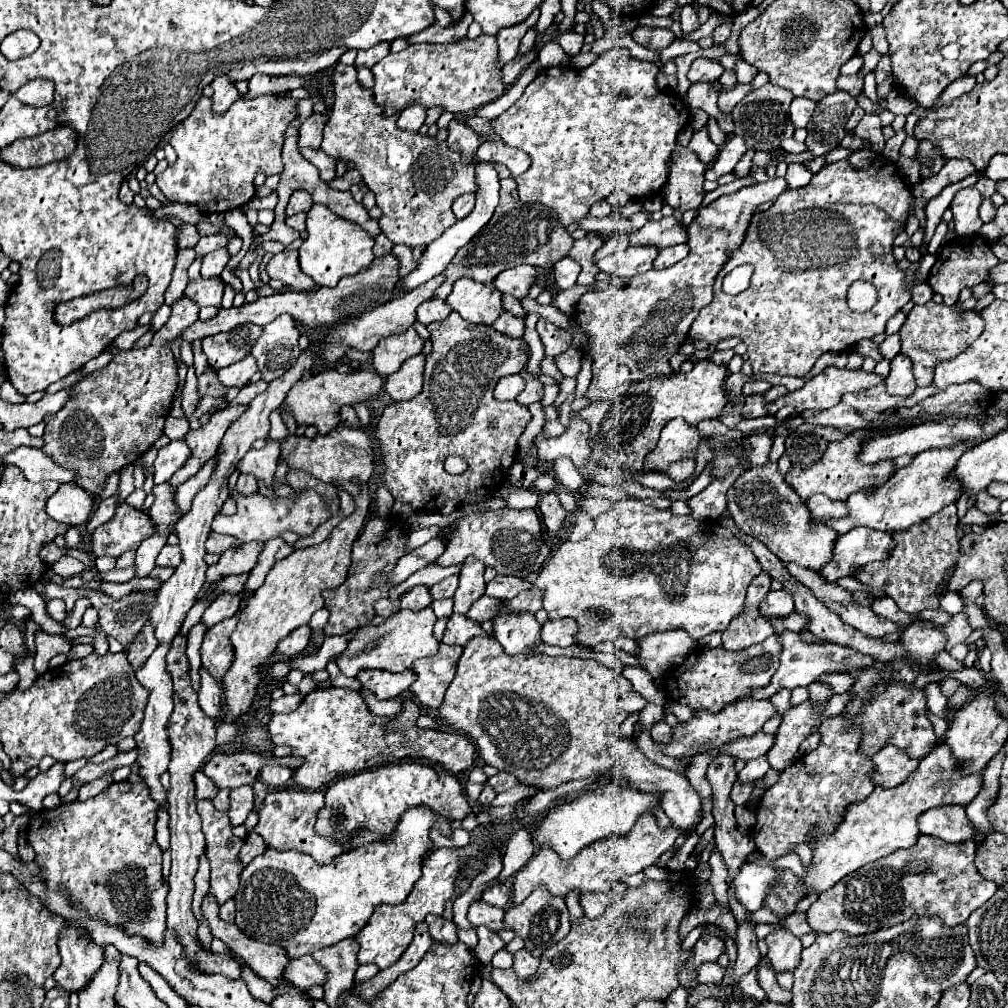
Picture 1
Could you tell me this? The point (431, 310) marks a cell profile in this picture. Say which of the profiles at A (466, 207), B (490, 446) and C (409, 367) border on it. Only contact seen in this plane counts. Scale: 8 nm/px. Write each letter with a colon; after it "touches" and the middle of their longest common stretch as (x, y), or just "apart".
A: apart
B: touches (439, 320)
C: apart

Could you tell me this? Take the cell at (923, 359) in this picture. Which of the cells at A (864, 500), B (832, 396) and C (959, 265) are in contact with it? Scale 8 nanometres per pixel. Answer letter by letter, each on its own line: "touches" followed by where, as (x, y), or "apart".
A: apart
B: apart
C: touches (948, 305)

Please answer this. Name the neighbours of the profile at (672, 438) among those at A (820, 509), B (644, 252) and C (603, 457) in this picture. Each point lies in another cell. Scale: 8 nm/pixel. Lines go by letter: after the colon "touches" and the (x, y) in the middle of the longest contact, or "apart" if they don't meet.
A: apart
B: apart
C: touches (660, 433)

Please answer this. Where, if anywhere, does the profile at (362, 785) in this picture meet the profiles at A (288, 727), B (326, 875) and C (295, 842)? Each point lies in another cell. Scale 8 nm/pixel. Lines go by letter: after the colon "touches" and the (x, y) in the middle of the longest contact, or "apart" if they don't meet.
A: touches (394, 763)
B: touches (399, 820)
C: touches (324, 835)

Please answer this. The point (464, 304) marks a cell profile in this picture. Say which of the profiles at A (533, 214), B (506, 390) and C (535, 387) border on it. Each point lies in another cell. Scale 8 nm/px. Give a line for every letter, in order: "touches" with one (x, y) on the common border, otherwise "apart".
A: touches (467, 277)
B: apart
C: apart

